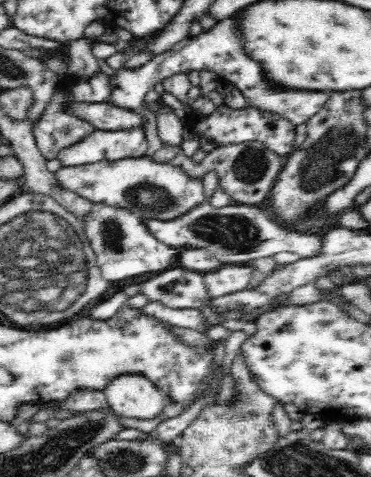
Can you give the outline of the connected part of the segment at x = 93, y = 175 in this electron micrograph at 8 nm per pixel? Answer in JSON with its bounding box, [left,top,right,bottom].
[53,158,206,220]

